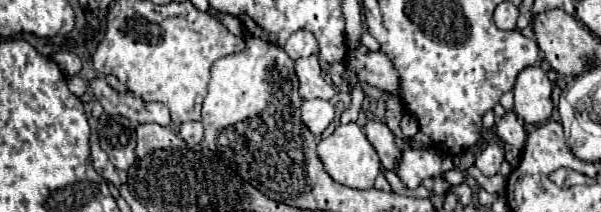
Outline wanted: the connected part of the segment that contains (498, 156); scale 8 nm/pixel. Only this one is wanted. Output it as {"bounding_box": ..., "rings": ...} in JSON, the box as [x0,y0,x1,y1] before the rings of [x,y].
{"bounding_box":[476,144,504,176],"rings":[[[490,144],[478,158],[476,158],[476,168],[484,176],[494,176],[500,170],[500,164],[504,162],[504,150],[500,144]]]}

